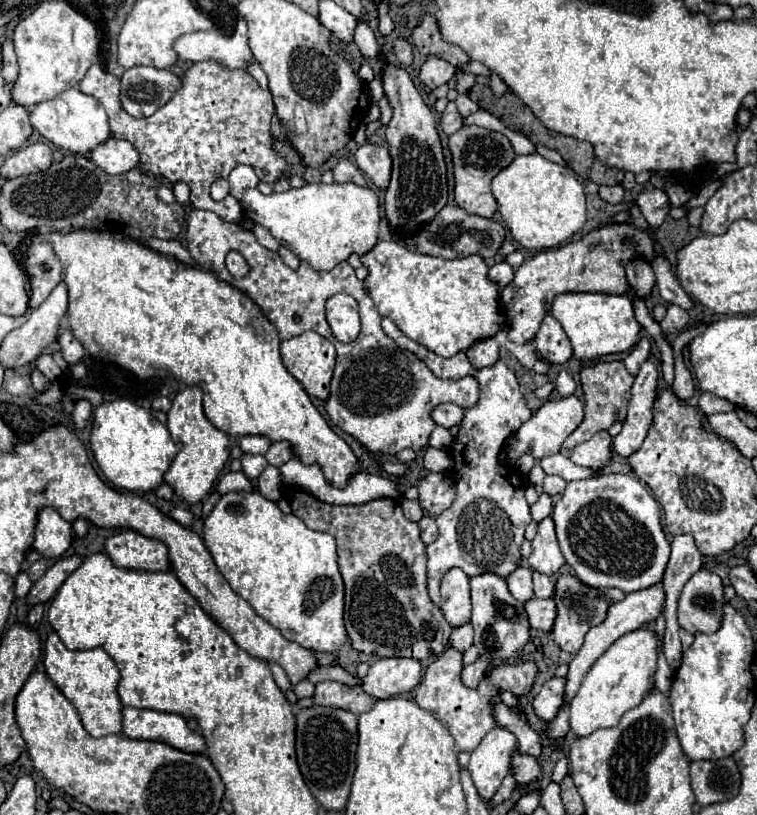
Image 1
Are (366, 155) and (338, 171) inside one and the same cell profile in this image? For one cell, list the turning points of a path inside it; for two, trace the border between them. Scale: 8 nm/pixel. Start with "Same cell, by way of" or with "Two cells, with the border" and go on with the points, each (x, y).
Two cells, with the border (352, 159), (354, 163), (366, 174), (367, 180), (369, 180), (370, 184)

